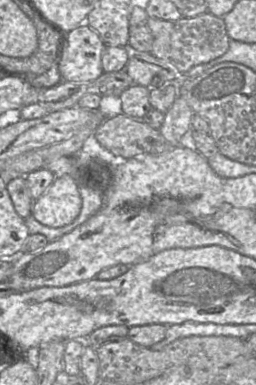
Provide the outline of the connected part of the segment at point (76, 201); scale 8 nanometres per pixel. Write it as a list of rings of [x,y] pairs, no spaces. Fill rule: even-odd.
[[[65,174],[55,177],[47,190],[33,201],[31,215],[47,227],[59,228],[72,223],[81,208],[77,180]]]

